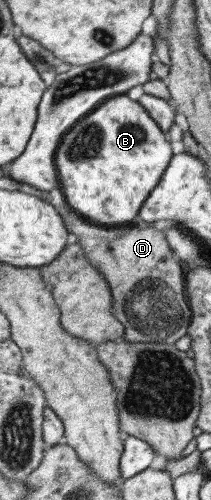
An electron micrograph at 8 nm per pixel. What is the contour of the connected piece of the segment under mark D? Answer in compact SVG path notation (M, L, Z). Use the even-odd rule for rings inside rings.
M38 190L37 195L44 202L54 205L64 219L72 240L82 246L87 260L99 269L100 274L104 274L111 289L113 313L124 326L126 341L172 345L187 334L191 324L191 307L185 295L185 277L180 266L181 259L174 255L166 241L165 229L156 229L153 223L94 226L77 215L70 215L68 207L53 203L50 192Z

